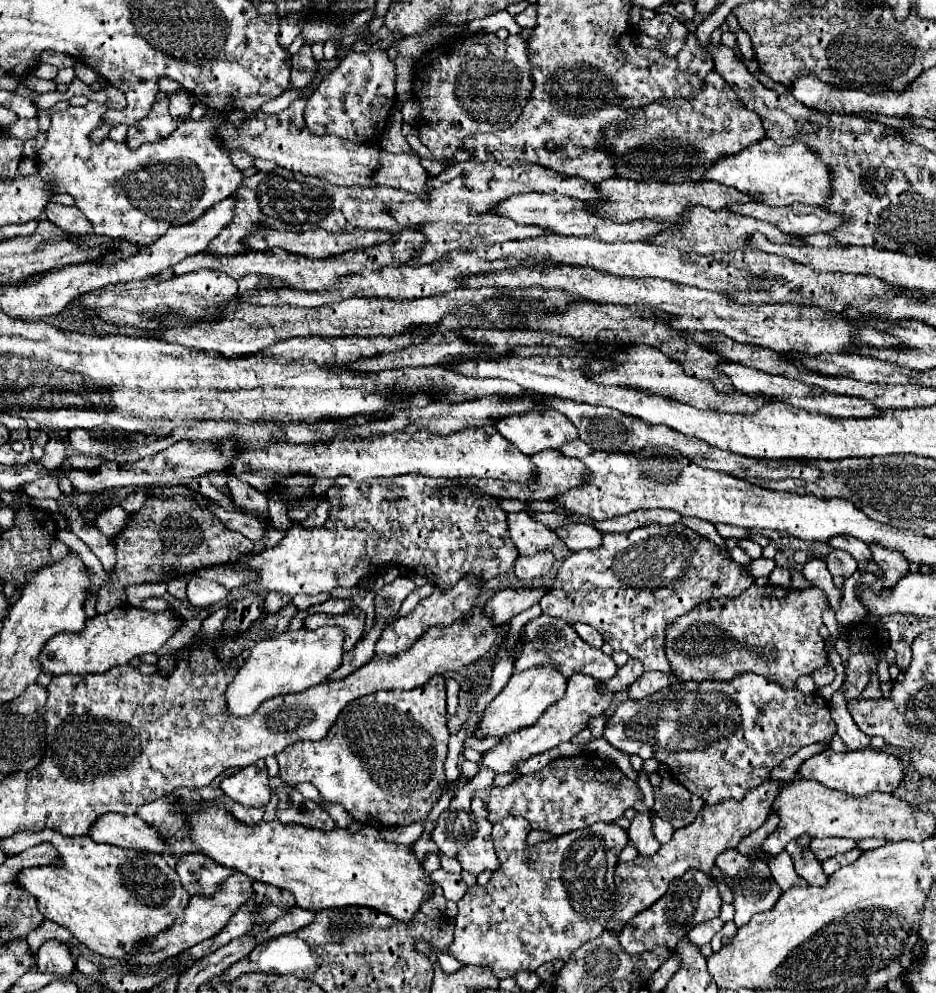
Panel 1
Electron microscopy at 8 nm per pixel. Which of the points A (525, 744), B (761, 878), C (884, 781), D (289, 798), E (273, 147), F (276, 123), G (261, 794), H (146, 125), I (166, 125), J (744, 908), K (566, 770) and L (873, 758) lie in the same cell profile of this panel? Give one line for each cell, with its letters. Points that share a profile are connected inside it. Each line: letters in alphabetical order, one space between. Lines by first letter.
A
B J
C L
D
E F
G
H I
K

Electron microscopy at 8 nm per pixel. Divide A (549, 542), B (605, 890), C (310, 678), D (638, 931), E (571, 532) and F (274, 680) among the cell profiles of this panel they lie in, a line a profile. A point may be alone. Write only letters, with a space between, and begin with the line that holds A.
A
B
C F
D
E

